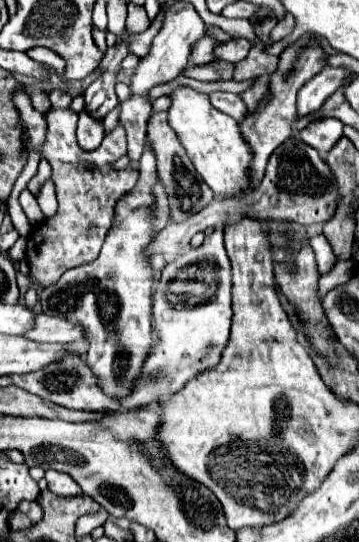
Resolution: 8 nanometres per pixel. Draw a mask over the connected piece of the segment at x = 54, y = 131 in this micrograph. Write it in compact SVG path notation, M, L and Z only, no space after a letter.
M51 108L45 114L47 120L47 136L43 146L39 148L39 156L45 158L53 168L51 180L57 190L59 210L53 218L49 218L41 228L41 240L37 242L37 228L27 240L27 260L31 268L31 278L43 286L55 284L63 272L77 268L81 264L89 264L97 258L103 236L109 230L109 218L115 210L115 202L125 196L129 190L127 184L137 184L139 172L133 168L127 170L113 169L111 164L125 154L127 140L121 124L103 138L103 144L95 152L85 152L79 148L75 138L77 114L71 110Z

